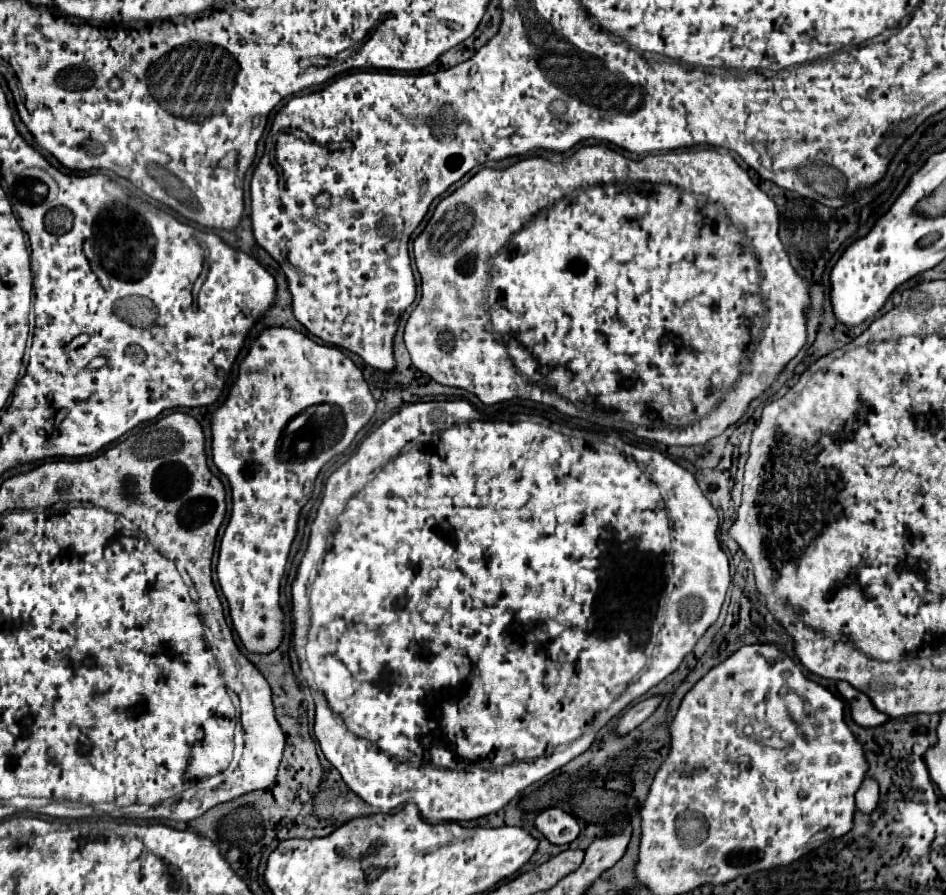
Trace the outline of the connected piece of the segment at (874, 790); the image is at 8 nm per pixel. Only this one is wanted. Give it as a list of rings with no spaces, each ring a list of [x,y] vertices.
[[[868,777],[856,791],[856,807],[862,813],[870,813],[876,807],[876,803],[878,803],[878,781]]]

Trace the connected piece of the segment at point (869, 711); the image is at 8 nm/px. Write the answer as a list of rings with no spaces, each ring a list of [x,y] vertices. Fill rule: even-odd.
[[[838,681],[836,687],[838,687],[838,693],[848,701],[848,707],[852,711],[852,719],[858,725],[862,725],[862,727],[876,727],[876,725],[880,725],[880,723],[884,723],[888,719],[884,713],[876,711],[872,707],[872,701],[864,693],[854,689],[850,683]]]

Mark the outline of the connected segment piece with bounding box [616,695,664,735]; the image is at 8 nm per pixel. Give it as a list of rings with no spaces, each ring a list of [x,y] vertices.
[[[652,695],[652,697],[644,699],[644,701],[636,703],[634,707],[630,707],[630,711],[618,721],[616,731],[618,731],[620,735],[624,735],[624,733],[632,731],[634,727],[638,727],[640,723],[644,723],[644,721],[656,711],[656,707],[662,703],[662,699],[664,699],[662,695]]]

